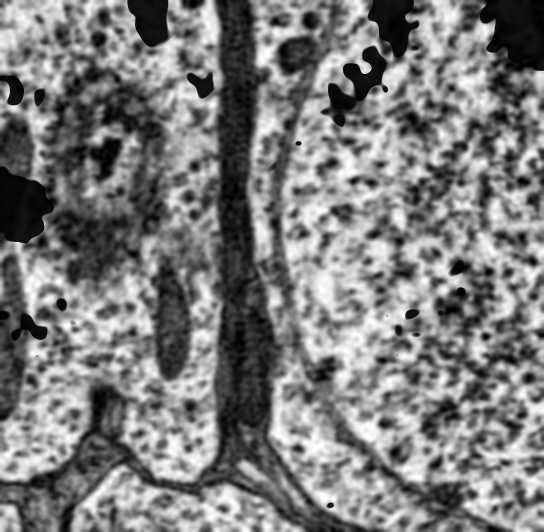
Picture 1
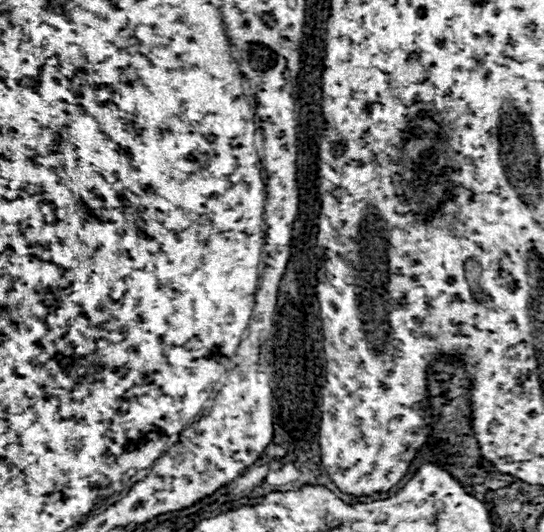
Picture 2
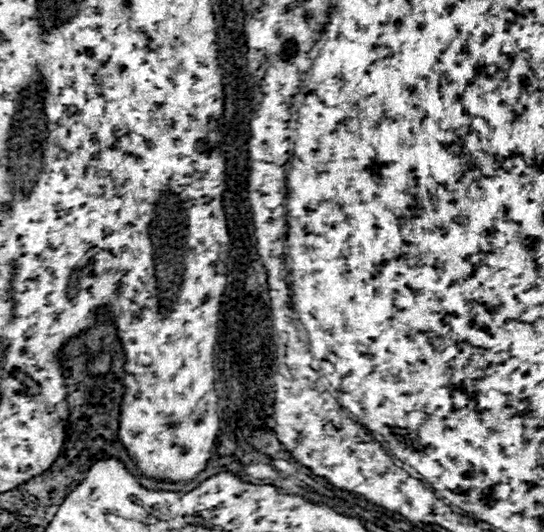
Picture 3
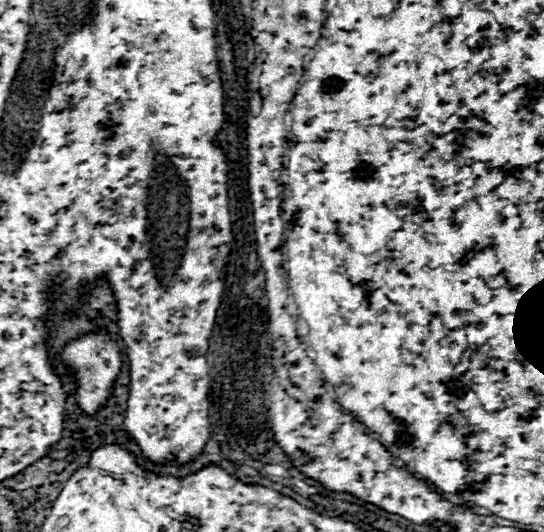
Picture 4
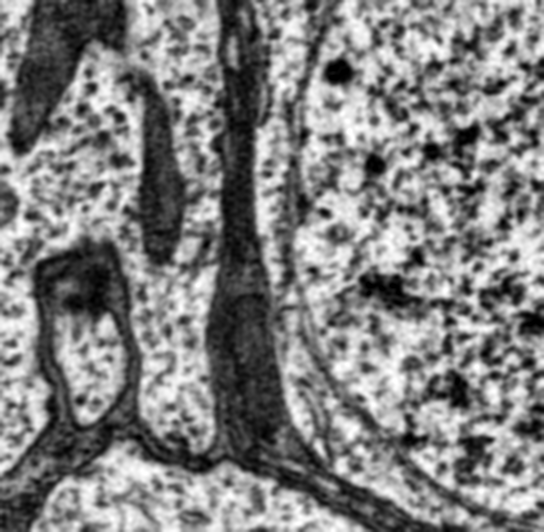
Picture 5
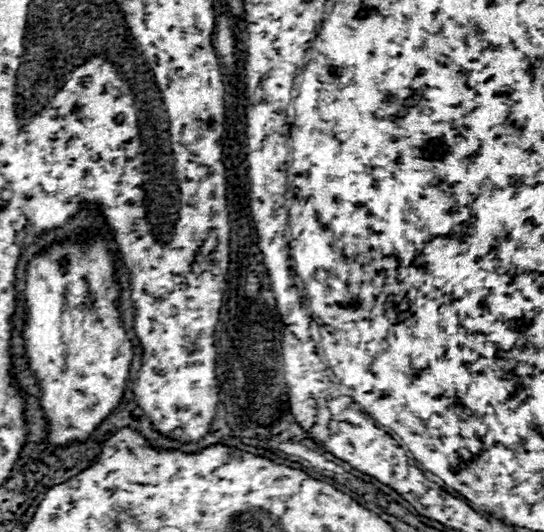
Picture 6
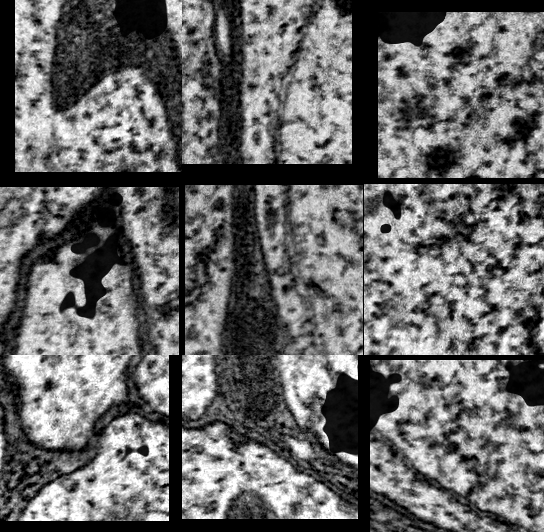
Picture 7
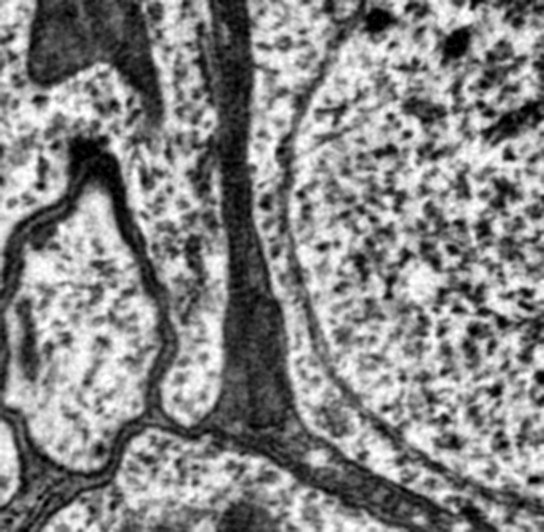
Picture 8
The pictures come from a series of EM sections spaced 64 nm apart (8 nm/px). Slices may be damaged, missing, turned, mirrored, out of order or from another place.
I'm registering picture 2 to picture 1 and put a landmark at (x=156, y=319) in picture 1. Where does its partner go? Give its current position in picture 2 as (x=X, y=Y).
(x=390, y=308)

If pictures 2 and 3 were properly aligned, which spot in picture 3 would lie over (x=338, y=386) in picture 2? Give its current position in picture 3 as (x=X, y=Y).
(x=199, y=378)

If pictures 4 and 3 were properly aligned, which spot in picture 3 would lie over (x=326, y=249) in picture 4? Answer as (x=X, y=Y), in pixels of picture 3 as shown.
(x=333, y=249)

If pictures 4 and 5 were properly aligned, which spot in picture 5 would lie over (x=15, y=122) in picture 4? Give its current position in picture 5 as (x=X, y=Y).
(x=25, y=113)

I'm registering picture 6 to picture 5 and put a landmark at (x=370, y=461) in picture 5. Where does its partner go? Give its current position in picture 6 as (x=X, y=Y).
(x=370, y=452)

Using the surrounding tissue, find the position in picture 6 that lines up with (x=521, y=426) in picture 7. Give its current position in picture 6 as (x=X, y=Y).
(x=515, y=424)

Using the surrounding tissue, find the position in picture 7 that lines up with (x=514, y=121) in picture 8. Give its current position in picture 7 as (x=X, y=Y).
(x=525, y=125)

